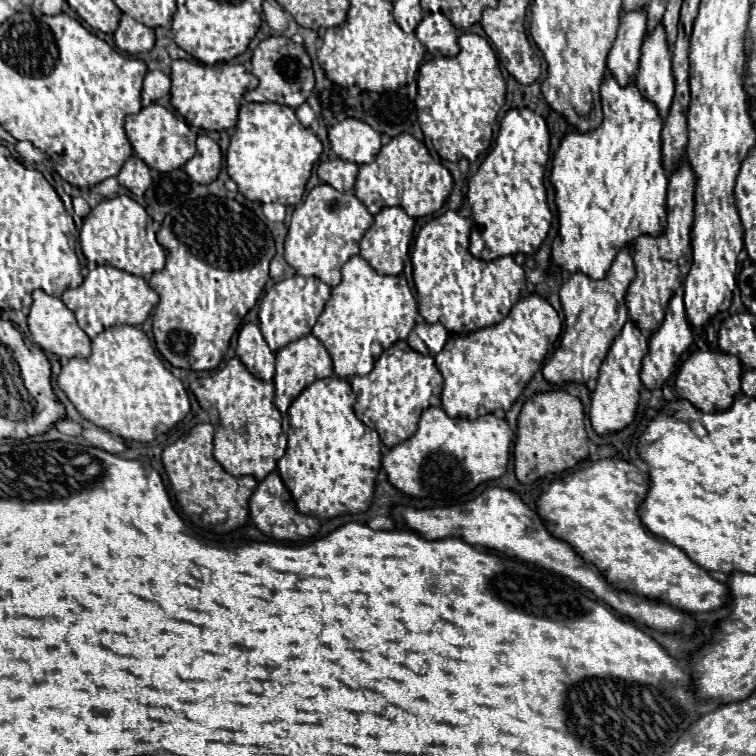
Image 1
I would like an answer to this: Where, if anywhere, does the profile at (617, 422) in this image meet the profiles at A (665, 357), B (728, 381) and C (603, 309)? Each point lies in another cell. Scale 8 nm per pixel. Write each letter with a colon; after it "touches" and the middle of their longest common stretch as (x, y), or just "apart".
A: touches (642, 360)
B: apart
C: touches (609, 347)

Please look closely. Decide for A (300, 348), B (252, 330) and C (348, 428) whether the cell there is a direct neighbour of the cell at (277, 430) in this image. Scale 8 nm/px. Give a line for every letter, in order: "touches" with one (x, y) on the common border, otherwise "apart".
A: touches (274, 400)
B: touches (250, 372)
C: touches (285, 448)

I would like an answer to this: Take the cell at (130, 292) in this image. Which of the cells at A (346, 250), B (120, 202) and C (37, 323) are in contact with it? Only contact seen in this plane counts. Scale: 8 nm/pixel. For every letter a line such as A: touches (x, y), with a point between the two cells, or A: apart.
A: apart
B: touches (122, 269)
C: touches (75, 318)

